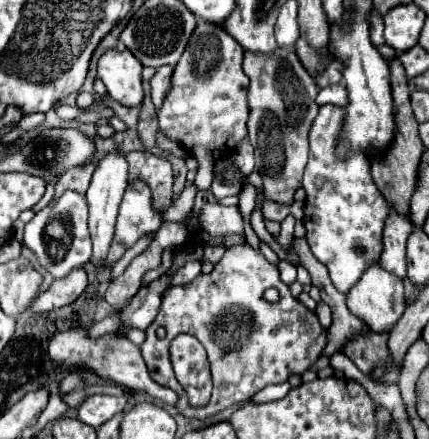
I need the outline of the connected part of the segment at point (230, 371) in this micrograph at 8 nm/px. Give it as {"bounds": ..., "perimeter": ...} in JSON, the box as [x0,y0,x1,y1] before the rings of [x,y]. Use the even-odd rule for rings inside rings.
{"bounds":[141,243,329,419],"perimeter":[[[249,243],[227,247],[223,259],[209,275],[201,273],[187,285],[167,289],[161,297],[159,313],[145,333],[147,337],[141,345],[141,355],[151,379],[177,391],[177,411],[189,419],[207,419],[221,409],[247,401],[271,383],[285,383],[289,375],[303,375],[319,359],[329,335],[315,311],[299,303],[279,279],[277,265],[269,263],[263,253]],[[267,287],[281,289],[281,299],[277,303],[267,303],[263,299]],[[161,325],[167,331],[163,339],[157,337]],[[179,333],[197,337],[201,345],[205,345],[211,363],[213,395],[203,407],[189,405],[187,393],[173,373],[169,345]]]}

